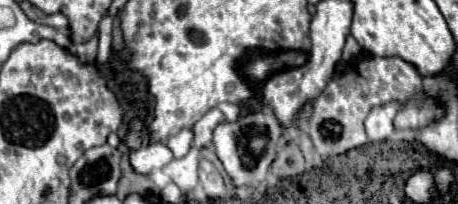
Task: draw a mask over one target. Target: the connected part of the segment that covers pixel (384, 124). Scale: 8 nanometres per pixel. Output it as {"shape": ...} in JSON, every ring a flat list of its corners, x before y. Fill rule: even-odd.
{"shape":[[387,103,375,107,365,119,365,131,371,141,385,141,393,133,393,117,401,109,401,103]]}

